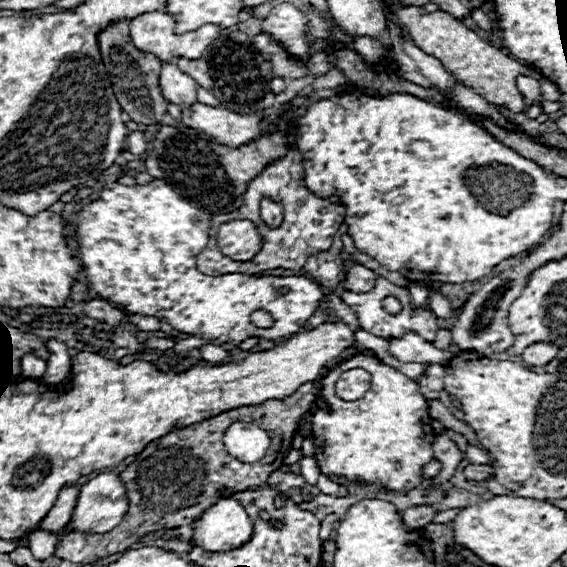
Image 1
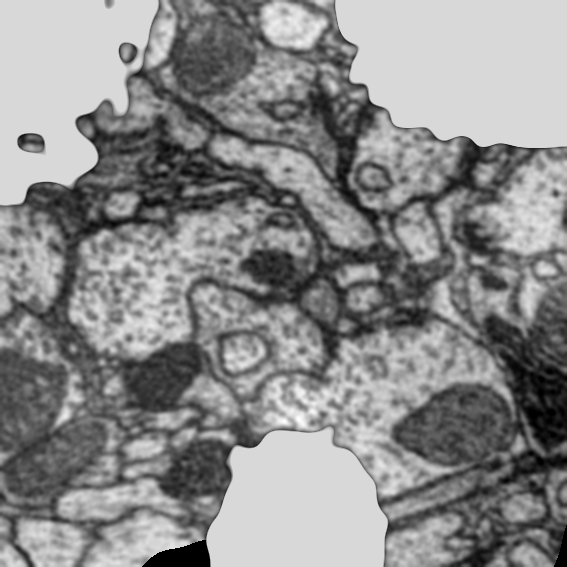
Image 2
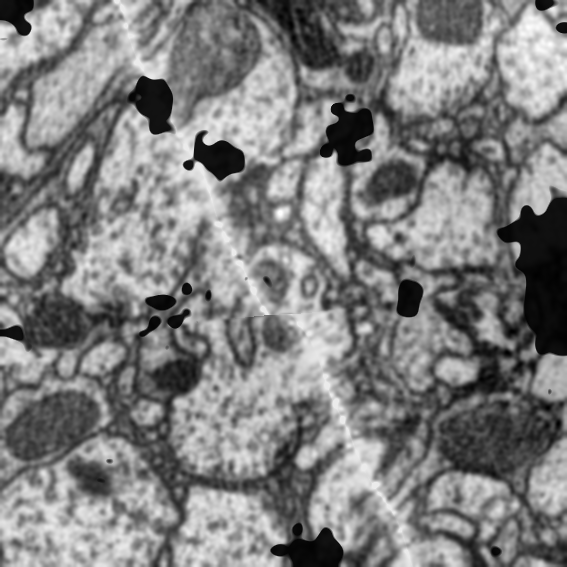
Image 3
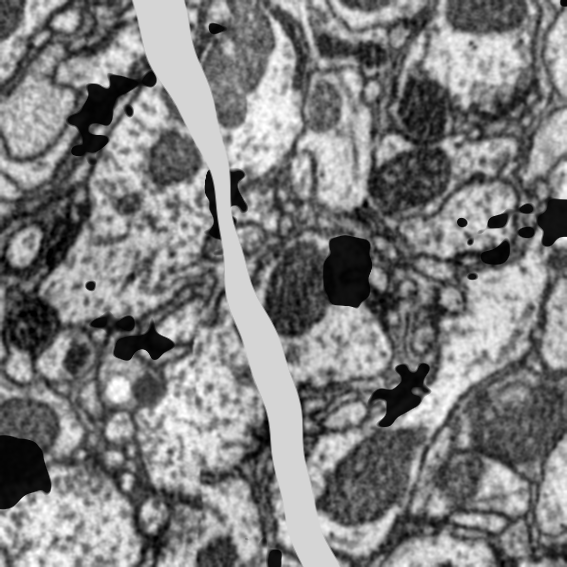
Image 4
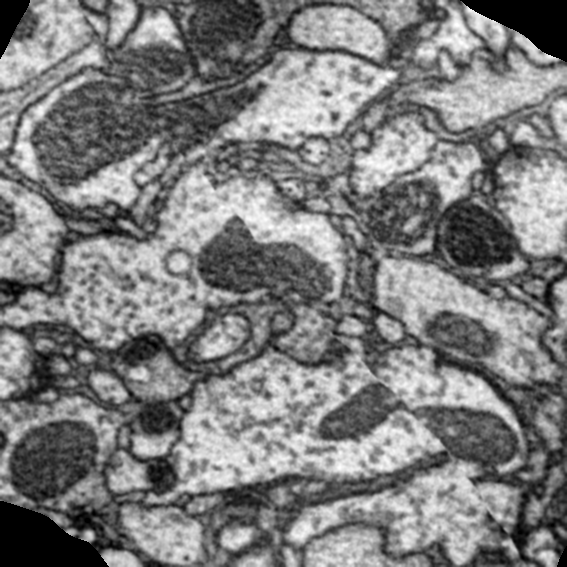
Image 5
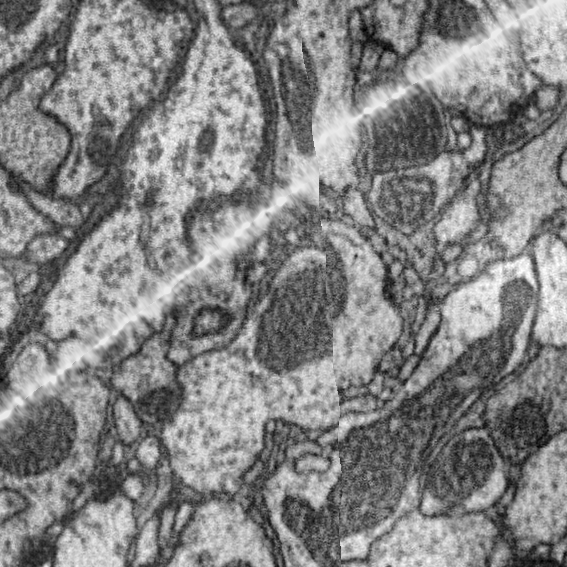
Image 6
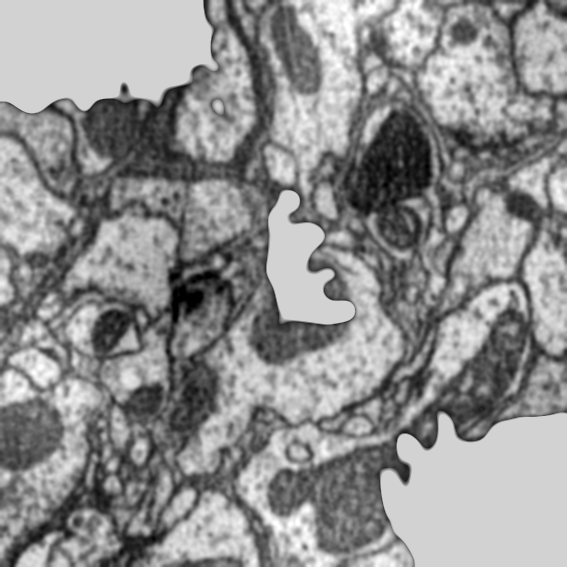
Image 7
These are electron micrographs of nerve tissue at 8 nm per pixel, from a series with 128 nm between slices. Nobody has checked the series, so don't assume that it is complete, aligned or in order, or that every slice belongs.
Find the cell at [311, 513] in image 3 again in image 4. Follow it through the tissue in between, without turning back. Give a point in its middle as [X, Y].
[355, 485]

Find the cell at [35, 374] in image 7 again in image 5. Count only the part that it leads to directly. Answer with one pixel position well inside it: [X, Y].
[123, 471]

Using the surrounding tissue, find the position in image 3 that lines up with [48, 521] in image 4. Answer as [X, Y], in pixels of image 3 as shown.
[61, 504]

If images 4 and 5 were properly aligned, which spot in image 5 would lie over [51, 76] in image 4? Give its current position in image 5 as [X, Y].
[411, 547]

